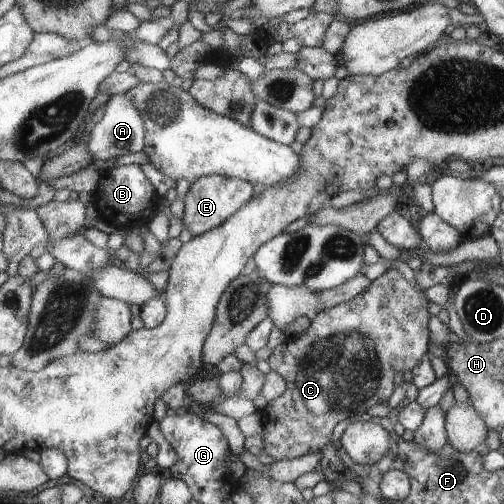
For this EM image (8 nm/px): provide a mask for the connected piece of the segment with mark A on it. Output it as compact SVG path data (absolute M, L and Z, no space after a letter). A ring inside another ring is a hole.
M114 94L105 106L104 117L93 128L91 152L95 160L109 160L117 156L125 156L145 150L145 120L135 104L135 100L127 94Z

